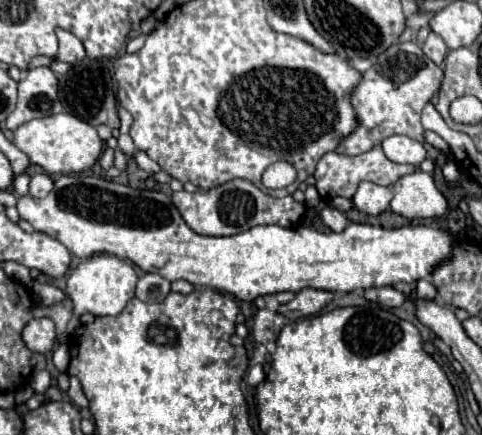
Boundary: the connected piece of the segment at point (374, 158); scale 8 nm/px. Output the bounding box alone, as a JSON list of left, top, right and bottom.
[315,144,415,200]

